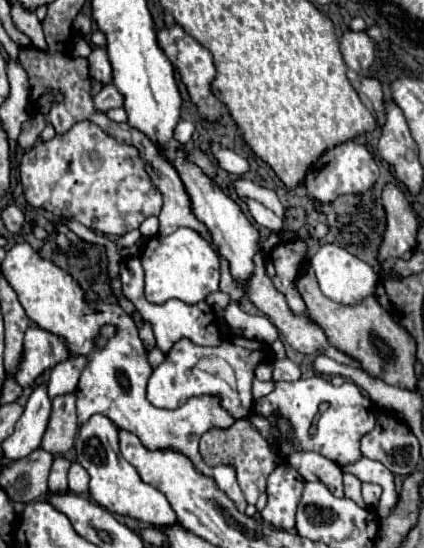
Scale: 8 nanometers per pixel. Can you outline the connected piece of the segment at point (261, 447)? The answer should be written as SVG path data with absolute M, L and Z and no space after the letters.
M235 420L233 428L229 428L229 430L219 430L219 428L209 430L201 438L199 452L201 452L207 466L231 462L237 468L237 480L239 480L239 486L241 486L249 504L257 502L259 494L267 486L267 476L275 470L273 452L269 450L269 444L261 438L261 434L247 420Z

